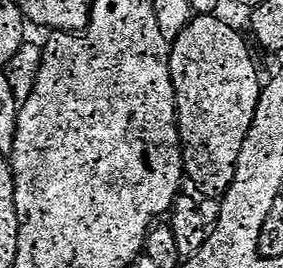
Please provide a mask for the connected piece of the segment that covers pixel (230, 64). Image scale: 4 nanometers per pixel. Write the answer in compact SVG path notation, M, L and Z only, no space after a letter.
M196 16L171 43L172 83L176 89L184 173L187 181L193 182L208 198L219 199L230 188L238 168L238 156L242 156L242 144L246 144L246 136L260 103L262 81L256 71L256 62L252 59L253 47L245 38L230 23L223 22L220 16Z

